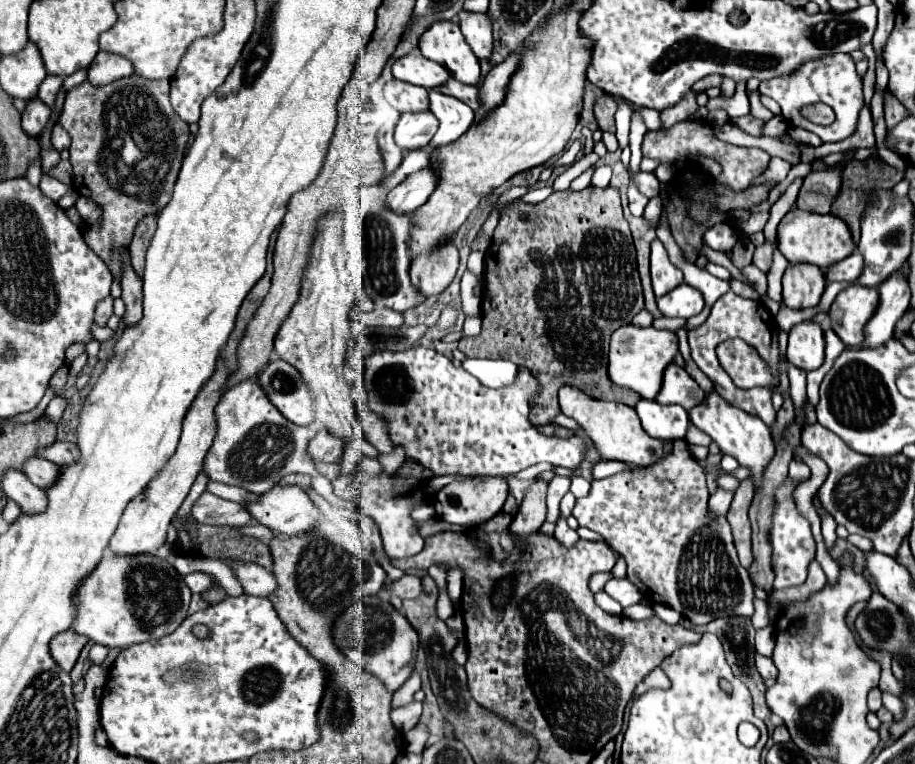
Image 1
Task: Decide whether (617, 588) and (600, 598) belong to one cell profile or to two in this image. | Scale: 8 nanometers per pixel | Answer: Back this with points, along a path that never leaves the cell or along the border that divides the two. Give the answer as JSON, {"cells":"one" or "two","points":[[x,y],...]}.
{"cells":"two","points":[[604,590],[605,593],[609,595],[609,597],[612,597],[613,599],[615,599],[615,601],[618,601],[621,604],[621,607],[623,608]]}

